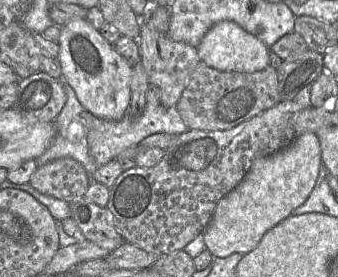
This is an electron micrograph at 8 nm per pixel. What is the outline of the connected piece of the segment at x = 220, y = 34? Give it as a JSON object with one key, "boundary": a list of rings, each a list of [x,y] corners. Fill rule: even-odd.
{"boundary":[[[221,21],[212,26],[196,48],[200,60],[219,71],[252,73],[270,65],[270,48],[232,21]]]}

